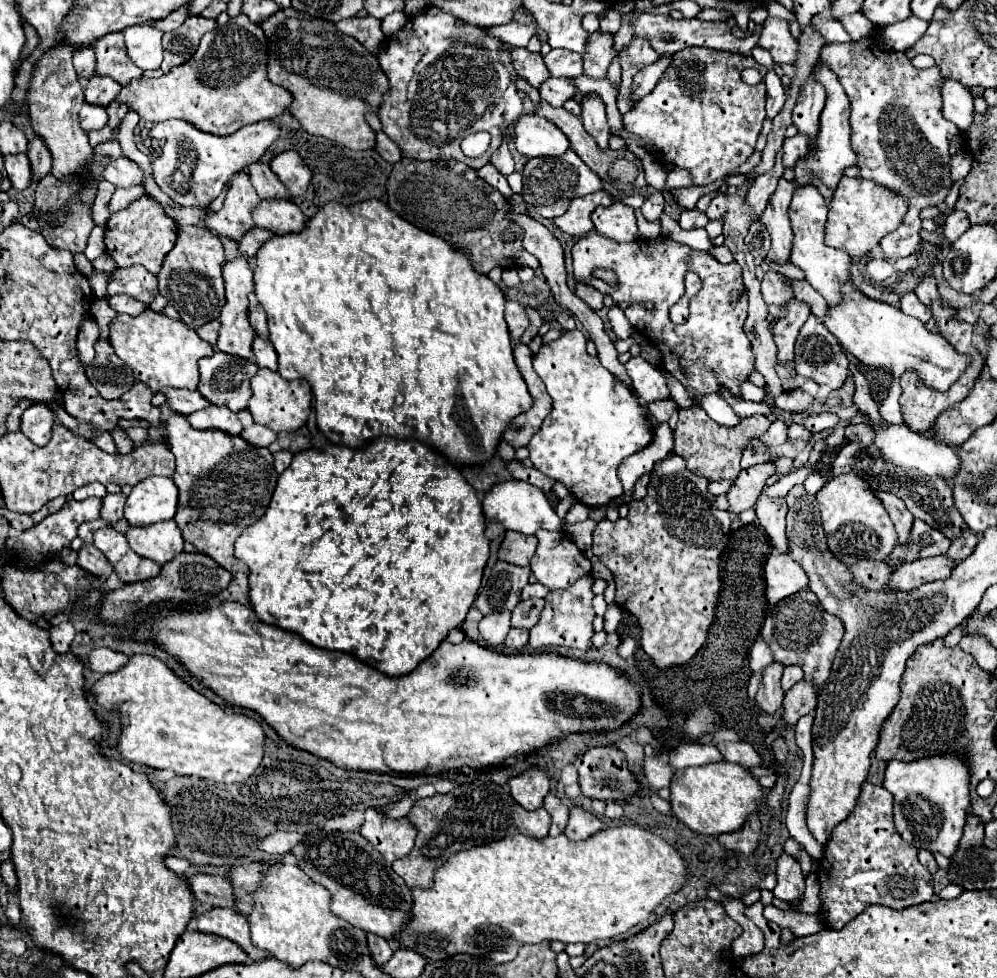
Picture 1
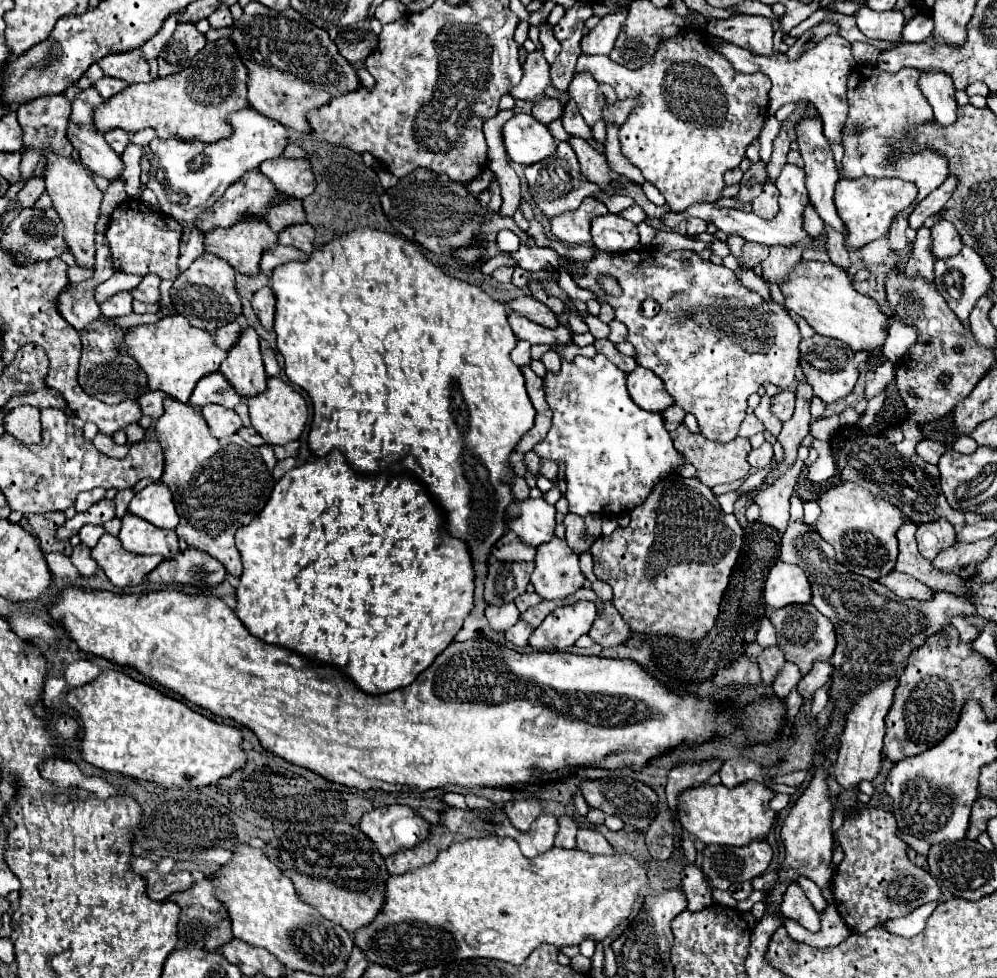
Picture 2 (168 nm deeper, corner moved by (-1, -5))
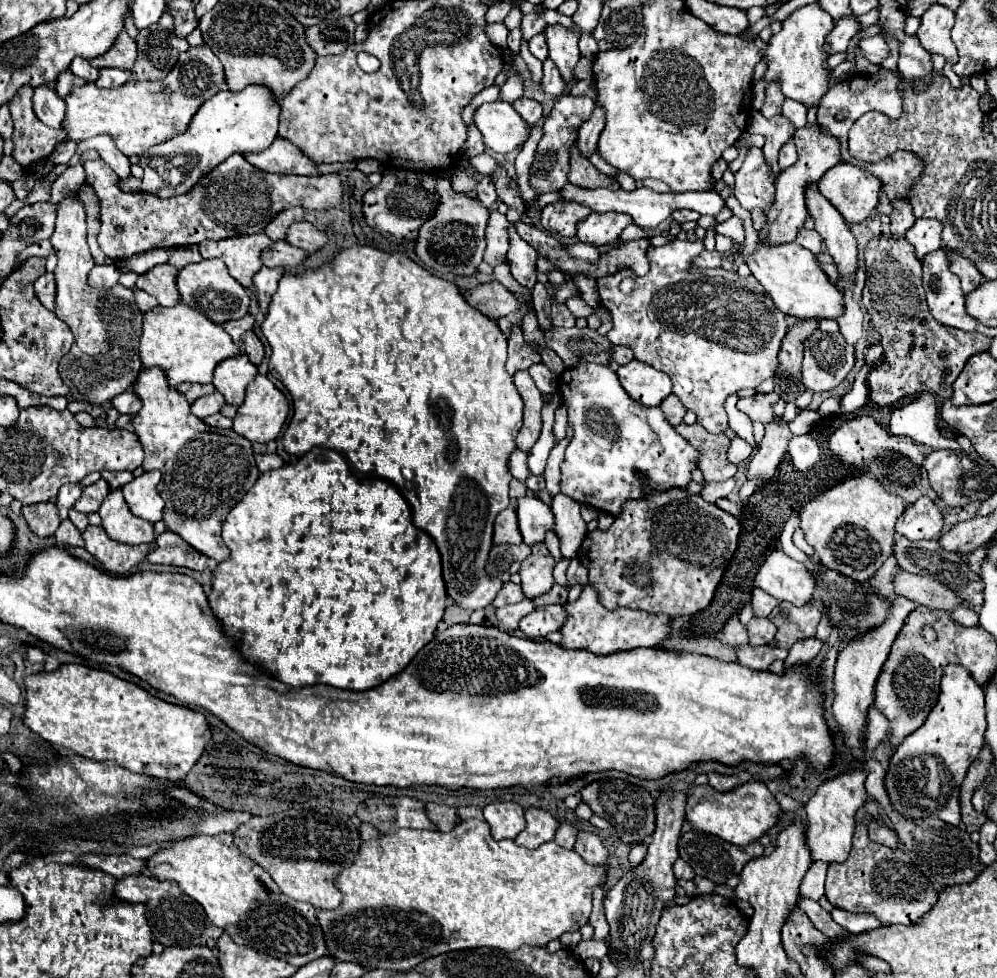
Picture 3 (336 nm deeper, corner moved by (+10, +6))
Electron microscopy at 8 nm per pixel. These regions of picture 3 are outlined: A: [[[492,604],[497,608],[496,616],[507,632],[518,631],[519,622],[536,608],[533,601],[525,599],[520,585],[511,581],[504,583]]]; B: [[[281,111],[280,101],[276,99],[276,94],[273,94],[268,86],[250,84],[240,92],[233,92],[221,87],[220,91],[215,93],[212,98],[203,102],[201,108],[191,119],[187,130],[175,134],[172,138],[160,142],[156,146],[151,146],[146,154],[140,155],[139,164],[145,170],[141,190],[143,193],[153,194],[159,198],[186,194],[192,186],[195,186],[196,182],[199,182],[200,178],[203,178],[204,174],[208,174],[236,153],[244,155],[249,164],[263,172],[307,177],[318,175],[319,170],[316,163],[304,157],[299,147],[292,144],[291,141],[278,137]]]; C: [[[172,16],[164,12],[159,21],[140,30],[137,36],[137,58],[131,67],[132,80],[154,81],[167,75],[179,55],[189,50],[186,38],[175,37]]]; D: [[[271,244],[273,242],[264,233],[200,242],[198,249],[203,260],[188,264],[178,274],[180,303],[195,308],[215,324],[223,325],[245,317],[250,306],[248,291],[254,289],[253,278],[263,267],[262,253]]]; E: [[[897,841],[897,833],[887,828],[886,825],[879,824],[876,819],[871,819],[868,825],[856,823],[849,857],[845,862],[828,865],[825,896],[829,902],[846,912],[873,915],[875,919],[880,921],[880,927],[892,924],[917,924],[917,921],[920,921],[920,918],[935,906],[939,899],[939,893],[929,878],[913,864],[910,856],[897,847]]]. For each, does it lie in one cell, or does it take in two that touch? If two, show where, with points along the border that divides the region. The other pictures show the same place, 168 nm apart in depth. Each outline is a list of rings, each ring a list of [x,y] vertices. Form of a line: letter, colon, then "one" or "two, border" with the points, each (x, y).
A: two, border (524, 599), (506, 603), (497, 609)
B: two, border (277, 137), (265, 149), (249, 151), (244, 155)
C: one
D: two, border (203, 259), (218, 258), (228, 269), (228, 272), (248, 290)
E: two, border (868, 825), (867, 834), (874, 841), (890, 847), (896, 847)

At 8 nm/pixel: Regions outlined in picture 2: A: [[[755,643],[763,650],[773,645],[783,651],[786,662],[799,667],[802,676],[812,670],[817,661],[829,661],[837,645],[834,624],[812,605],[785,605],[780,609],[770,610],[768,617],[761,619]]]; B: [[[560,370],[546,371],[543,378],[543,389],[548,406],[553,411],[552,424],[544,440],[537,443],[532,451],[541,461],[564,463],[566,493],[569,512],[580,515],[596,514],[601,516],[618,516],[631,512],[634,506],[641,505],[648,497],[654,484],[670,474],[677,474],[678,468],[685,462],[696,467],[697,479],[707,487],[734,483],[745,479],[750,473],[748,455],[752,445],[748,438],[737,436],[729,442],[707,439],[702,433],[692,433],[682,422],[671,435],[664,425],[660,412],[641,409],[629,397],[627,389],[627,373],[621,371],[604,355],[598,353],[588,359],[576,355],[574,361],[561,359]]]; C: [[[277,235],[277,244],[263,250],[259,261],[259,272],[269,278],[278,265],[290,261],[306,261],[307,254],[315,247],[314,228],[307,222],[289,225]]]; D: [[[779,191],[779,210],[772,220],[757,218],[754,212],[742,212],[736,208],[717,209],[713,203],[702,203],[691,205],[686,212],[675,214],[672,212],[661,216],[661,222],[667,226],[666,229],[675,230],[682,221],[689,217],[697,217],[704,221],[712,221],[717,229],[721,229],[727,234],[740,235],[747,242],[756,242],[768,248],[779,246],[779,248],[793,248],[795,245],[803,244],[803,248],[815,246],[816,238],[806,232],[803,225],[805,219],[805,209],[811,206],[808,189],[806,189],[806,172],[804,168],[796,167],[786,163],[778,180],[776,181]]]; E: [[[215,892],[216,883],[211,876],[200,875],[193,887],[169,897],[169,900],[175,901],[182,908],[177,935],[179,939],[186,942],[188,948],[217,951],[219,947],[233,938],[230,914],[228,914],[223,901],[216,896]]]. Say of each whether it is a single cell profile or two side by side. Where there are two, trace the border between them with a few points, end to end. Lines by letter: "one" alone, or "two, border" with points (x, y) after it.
A: two, border (768, 616), (774, 628), (777, 644)
B: two, border (672, 435), (673, 447), (685, 461)
C: two, border (277, 244), (295, 246), (306, 254)
D: one
E: one

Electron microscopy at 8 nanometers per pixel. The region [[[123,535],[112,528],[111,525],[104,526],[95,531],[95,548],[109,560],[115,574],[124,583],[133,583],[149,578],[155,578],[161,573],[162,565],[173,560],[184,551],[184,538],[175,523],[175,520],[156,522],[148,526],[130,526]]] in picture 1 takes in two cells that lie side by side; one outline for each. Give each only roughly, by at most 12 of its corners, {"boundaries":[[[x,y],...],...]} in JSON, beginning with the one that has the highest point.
{"boundaries":[[[175,520],[130,526],[133,552],[165,564],[184,551]],[[111,525],[93,545],[124,583],[149,580],[161,564],[133,552]]]}

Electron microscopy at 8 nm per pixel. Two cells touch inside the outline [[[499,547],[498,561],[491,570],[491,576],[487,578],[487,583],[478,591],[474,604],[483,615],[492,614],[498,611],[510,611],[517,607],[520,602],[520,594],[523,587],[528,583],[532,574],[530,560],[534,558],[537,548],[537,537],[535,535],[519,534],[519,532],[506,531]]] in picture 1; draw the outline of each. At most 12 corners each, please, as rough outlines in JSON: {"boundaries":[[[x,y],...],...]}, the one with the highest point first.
{"boundaries":[[[506,531],[498,559],[530,565],[535,535]],[[498,560],[474,604],[483,615],[510,611],[532,570]]]}

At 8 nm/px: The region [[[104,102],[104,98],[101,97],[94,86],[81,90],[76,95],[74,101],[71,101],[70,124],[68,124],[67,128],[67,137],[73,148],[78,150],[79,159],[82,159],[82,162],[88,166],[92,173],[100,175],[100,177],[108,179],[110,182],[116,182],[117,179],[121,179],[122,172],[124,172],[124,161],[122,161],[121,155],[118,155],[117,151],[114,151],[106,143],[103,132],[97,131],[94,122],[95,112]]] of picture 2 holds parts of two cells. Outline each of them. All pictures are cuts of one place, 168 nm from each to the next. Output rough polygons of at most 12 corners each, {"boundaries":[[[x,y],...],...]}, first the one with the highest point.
{"boundaries":[[[94,86],[71,101],[70,123],[97,130],[95,112],[104,98]],[[70,123],[67,137],[92,173],[121,179],[124,161],[103,132]]]}

